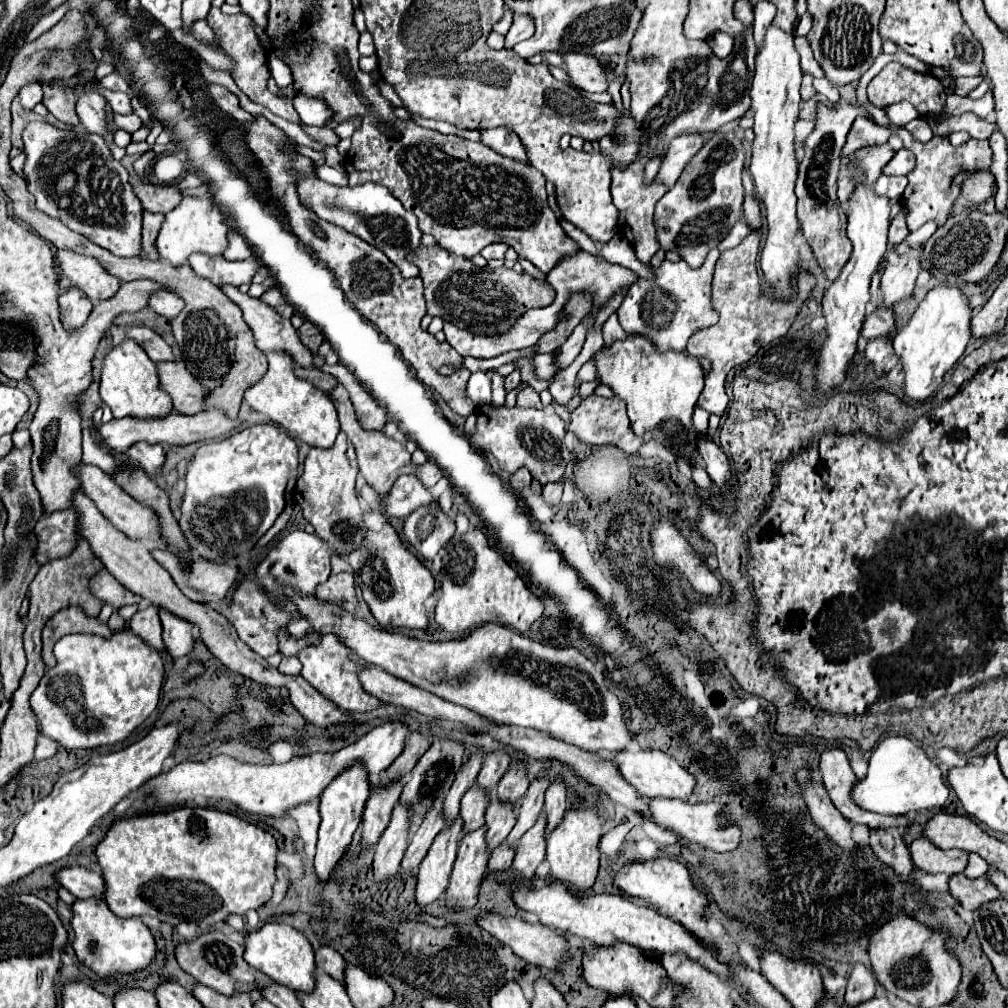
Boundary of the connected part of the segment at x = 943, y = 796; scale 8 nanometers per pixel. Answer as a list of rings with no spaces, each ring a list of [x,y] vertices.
[[[887,736],[875,746],[869,760],[867,778],[857,782],[853,788],[853,800],[861,808],[887,816],[901,816],[907,812],[941,808],[947,798],[949,786],[939,766],[923,752],[921,746],[903,736]]]

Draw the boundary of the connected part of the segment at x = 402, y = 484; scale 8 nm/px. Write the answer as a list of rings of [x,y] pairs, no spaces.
[[[405,474],[399,476],[397,482],[393,484],[391,492],[381,496],[381,512],[383,516],[395,516],[395,518],[405,518],[409,516],[415,508],[423,506],[423,504],[433,504],[435,498],[427,492],[427,488],[421,484],[421,480],[417,480],[417,476],[413,474]]]

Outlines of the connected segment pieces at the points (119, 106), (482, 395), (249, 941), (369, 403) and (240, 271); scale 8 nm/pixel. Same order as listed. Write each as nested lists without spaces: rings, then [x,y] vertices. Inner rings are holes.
[[[97,82],[97,90],[99,90],[99,94],[107,100],[107,104],[111,106],[113,112],[119,112],[119,114],[129,114],[129,112],[133,112],[133,110],[131,110],[131,104],[129,104],[129,94],[103,90],[103,86],[101,86],[99,82]]]
[[[473,372],[467,384],[467,396],[475,402],[475,406],[491,402],[491,380],[485,372]]]
[[[267,922],[257,932],[247,934],[243,946],[245,946],[245,952],[243,952],[245,962],[251,964],[253,968],[265,972],[271,980],[275,980],[275,982],[279,982],[295,992],[297,990],[301,990],[301,992],[313,990],[313,970],[315,970],[313,948],[311,948],[309,940],[293,926]]]
[[[341,362],[335,364],[335,366],[327,366],[325,364],[321,370],[333,374],[349,390],[351,402],[353,402],[355,412],[357,412],[357,420],[359,420],[359,424],[365,430],[381,430],[389,422],[389,416],[387,416],[385,408],[379,406],[379,404],[375,404],[375,400],[369,394],[369,390],[365,390],[359,384],[359,380],[347,368],[343,368]]]
[[[201,252],[189,256],[189,266],[197,276],[207,278],[213,284],[241,286],[241,284],[251,284],[251,278],[255,276],[255,262],[251,260],[229,262],[223,256],[207,256]]]

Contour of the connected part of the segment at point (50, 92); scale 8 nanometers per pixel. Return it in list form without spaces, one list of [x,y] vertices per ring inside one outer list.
[[[43,86],[43,92],[45,92],[43,104],[57,120],[71,124],[71,126],[79,122],[75,114],[75,94],[73,92],[67,92],[67,88],[51,88],[51,86]]]

